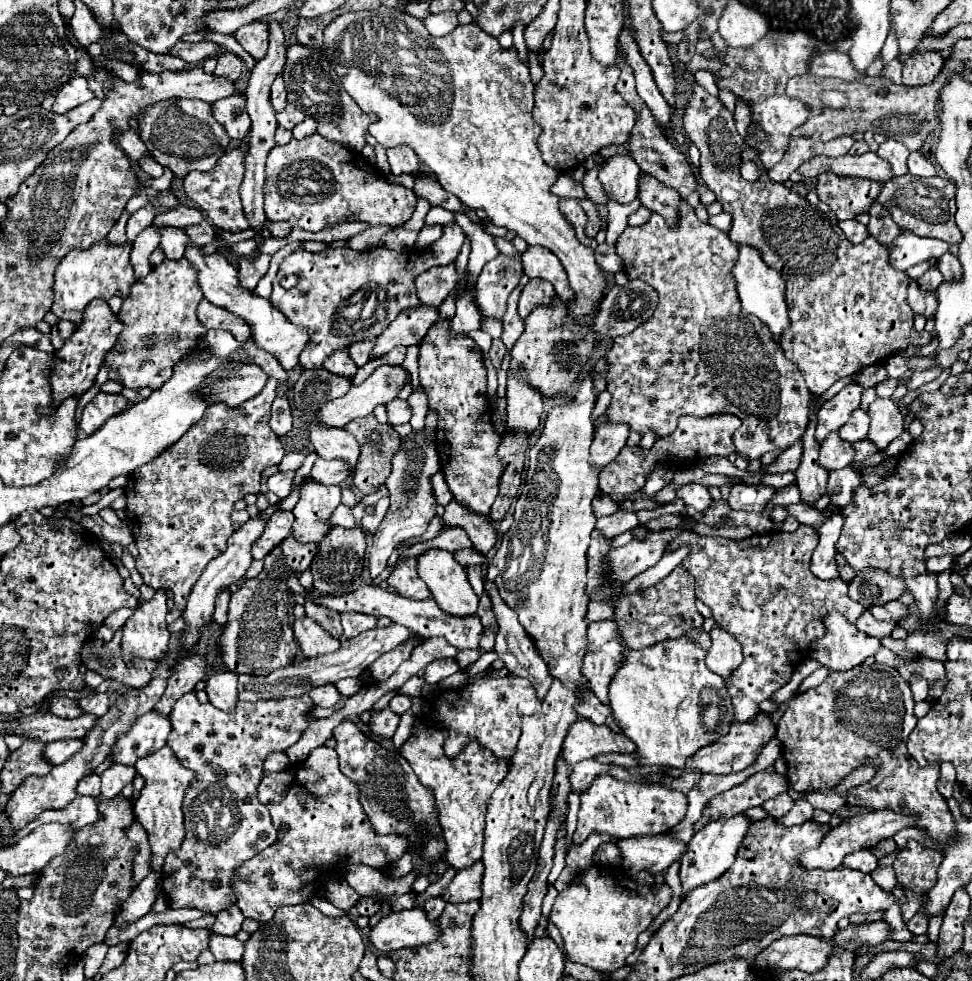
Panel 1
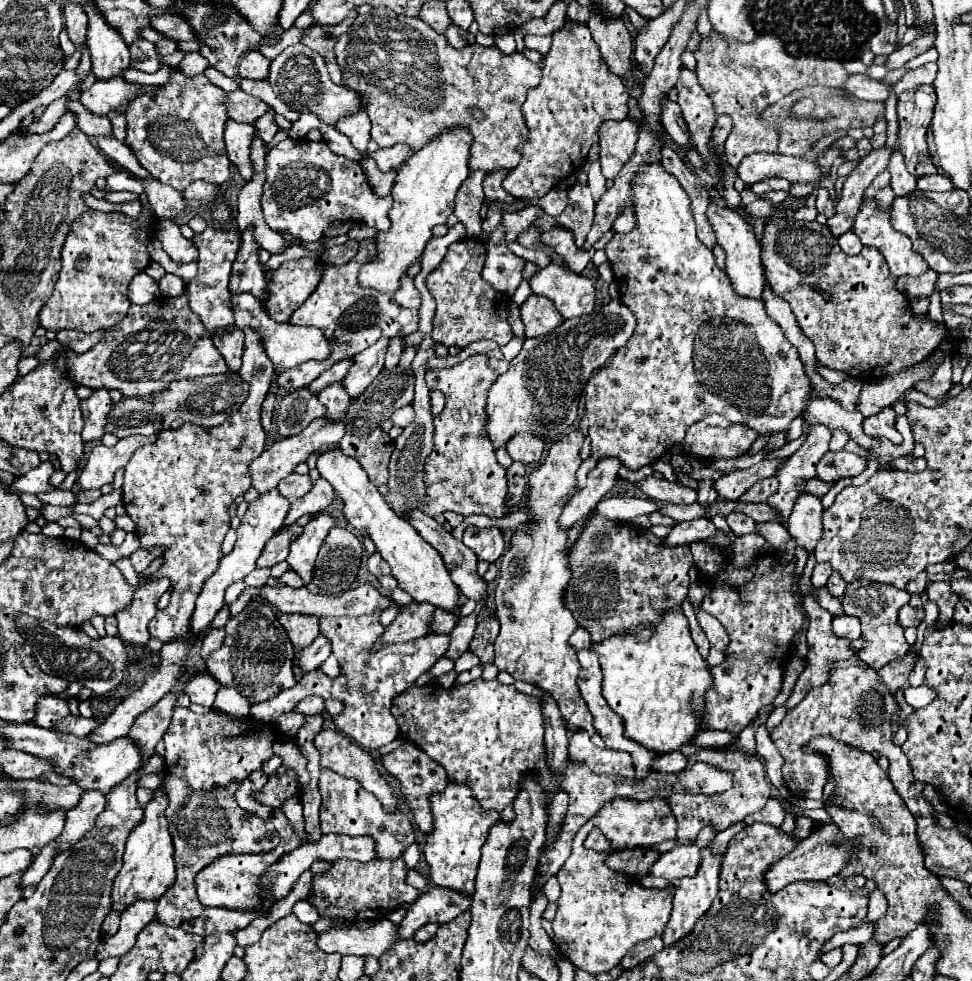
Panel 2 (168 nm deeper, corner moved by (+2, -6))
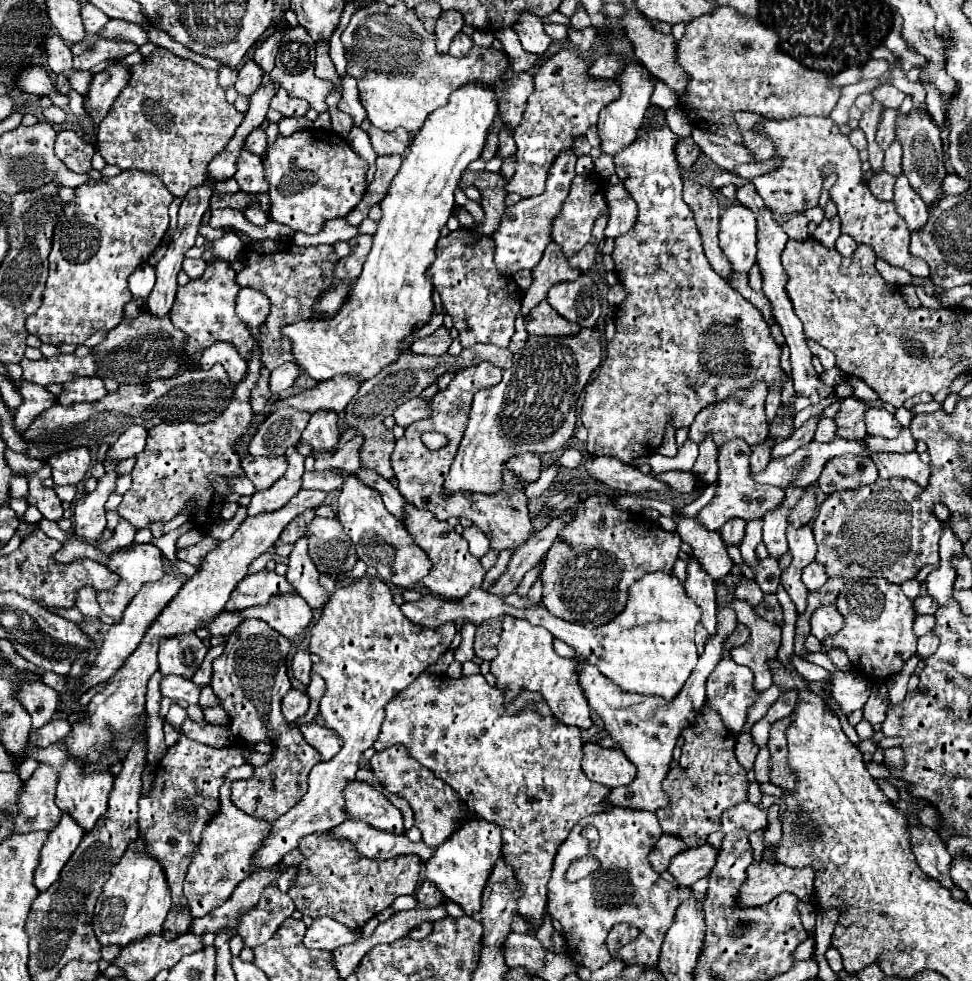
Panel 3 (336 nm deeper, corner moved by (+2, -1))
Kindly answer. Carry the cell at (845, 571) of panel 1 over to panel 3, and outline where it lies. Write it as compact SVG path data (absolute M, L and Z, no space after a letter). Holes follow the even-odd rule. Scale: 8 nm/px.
M841 577L827 579L827 583L825 583L819 591L813 591L813 593L807 595L807 611L813 613L815 607L821 607L821 605L833 605L837 593L841 591L841 585L843 585L843 579L841 579Z

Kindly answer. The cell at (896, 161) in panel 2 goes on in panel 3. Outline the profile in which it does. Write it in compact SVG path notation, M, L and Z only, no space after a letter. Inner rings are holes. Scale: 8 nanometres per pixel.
M899 175L897 177L897 183L895 183L895 209L897 213L905 219L907 223L907 229L911 233L915 231L921 231L929 219L929 211L925 207L925 203L921 201L921 197L911 189L909 181L905 175Z

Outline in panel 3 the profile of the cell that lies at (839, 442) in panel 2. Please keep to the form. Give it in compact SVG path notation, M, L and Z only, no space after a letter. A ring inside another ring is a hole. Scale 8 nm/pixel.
M829 417L821 419L817 429L815 429L815 437L813 439L819 441L819 443L829 443L833 437L835 437L835 421L829 419Z

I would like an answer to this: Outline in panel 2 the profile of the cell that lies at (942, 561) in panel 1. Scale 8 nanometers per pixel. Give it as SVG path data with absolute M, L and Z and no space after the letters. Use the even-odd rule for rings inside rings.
M921 572L915 580L911 580L909 584L907 584L907 590L911 592L911 594L921 594L923 590L925 590L925 586L927 586L927 572Z

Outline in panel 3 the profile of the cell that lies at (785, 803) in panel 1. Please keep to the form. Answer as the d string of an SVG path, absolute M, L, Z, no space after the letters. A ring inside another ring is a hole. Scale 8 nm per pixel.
M749 801L735 805L733 809L727 809L721 817L723 833L727 833L731 829L741 829L741 827L747 833L765 829L767 827L767 811L761 811L757 805L753 805Z

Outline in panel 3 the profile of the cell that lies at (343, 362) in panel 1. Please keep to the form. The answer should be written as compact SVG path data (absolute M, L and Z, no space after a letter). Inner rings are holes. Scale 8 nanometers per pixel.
M315 413L309 419L307 429L301 435L301 441L305 441L313 453L321 451L335 451L339 443L339 427L337 427L337 413Z

